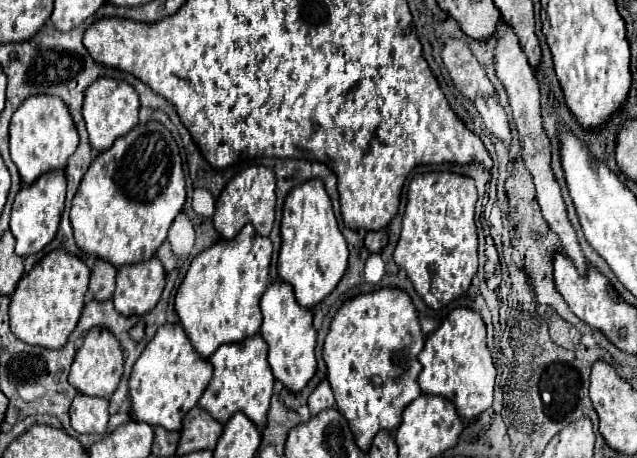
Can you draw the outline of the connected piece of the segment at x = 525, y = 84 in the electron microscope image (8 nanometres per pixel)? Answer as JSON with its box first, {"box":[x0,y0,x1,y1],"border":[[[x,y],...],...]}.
{"box":[494,20,586,272],"border":[[[500,20],[496,26],[496,50],[494,50],[494,68],[496,68],[496,76],[502,82],[502,86],[506,88],[510,106],[512,106],[512,116],[516,122],[516,130],[518,130],[518,140],[520,140],[520,152],[522,152],[522,160],[524,166],[528,168],[528,172],[534,178],[534,186],[536,186],[536,194],[538,194],[538,202],[542,208],[542,214],[546,218],[546,222],[550,224],[550,228],[558,234],[558,242],[564,248],[564,254],[568,254],[572,258],[572,262],[576,264],[576,268],[580,272],[586,270],[586,258],[578,246],[576,240],[576,232],[568,220],[566,214],[566,206],[560,194],[560,186],[554,178],[554,172],[550,168],[550,158],[552,158],[552,148],[550,148],[550,140],[542,128],[542,118],[540,118],[540,90],[538,90],[538,82],[534,78],[532,66],[516,38],[516,34],[512,32],[510,24]]]}

